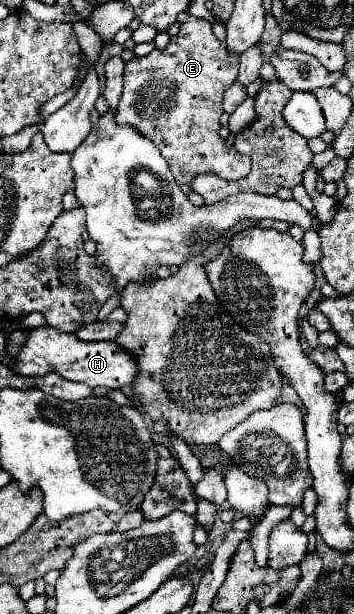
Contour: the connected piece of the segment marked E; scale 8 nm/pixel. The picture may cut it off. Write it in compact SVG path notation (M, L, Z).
M188 17L182 31L170 37L166 49L154 49L146 57L134 57L124 67L124 93L116 109L116 123L128 123L148 137L162 153L178 185L188 185L200 173L216 173L226 181L248 175L252 161L220 139L222 95L238 77L238 55L230 55L226 43L216 39L210 23Z

